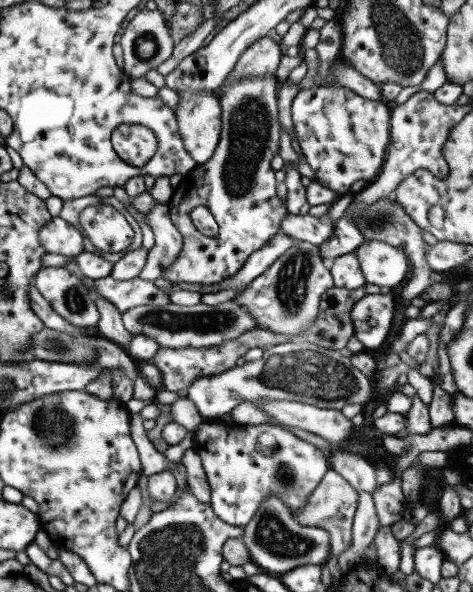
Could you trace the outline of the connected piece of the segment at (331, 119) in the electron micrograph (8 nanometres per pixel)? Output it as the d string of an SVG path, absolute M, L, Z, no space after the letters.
M340 85L318 86L298 90L290 104L291 123L298 147L306 163L314 171L313 179L338 195L347 193L358 179L371 181L383 165L389 142L389 107L382 100L368 100Z

